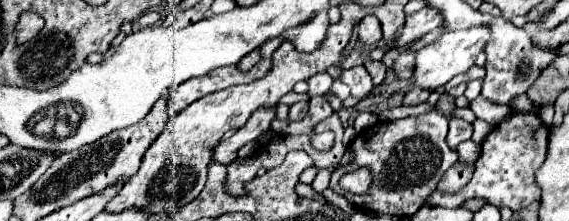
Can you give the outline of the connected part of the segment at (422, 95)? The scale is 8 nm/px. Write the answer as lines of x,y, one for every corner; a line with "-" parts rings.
415,87
415,89
411,89
411,91
405,95
403,105
419,105
419,103
425,103
425,101
429,99
429,95
431,95
429,91

